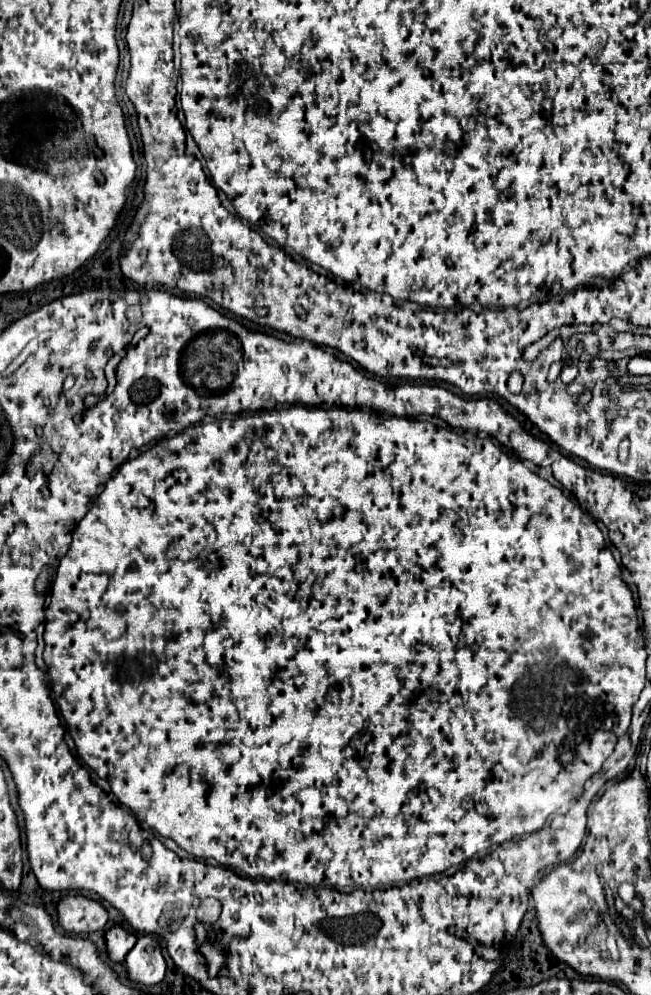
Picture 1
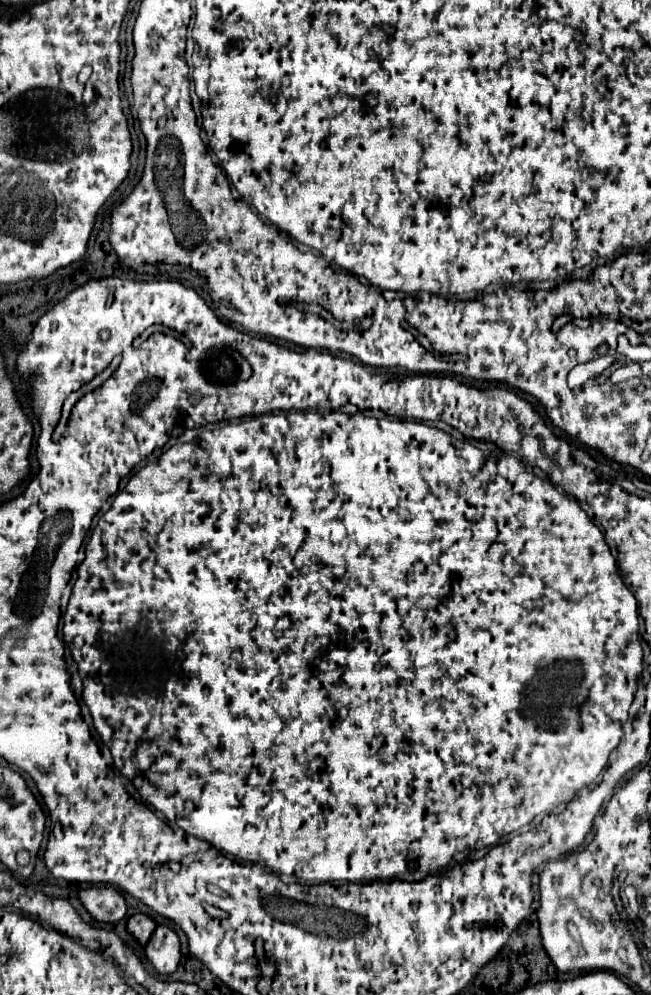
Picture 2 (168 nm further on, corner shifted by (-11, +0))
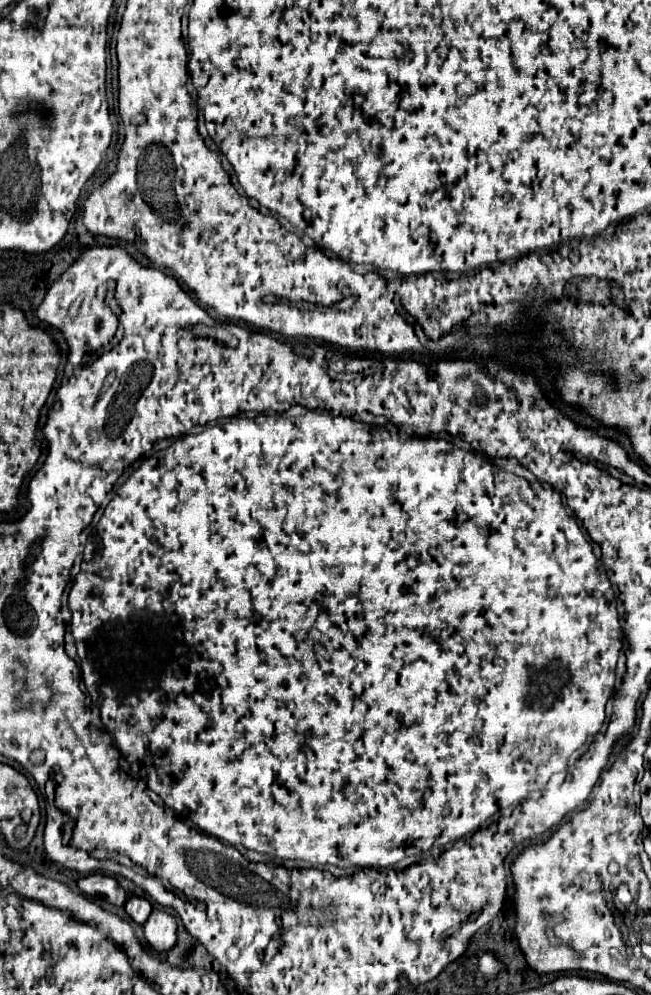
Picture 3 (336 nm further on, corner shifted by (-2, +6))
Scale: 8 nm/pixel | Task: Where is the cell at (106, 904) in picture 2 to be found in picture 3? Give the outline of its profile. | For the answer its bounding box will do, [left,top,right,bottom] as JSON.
[77,873,127,907]

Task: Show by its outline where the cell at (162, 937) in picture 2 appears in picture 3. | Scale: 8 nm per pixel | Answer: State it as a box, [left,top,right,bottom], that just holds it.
[143,909,177,951]

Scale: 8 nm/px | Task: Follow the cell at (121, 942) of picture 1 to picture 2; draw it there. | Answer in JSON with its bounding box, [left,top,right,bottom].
[128,913,156,945]

